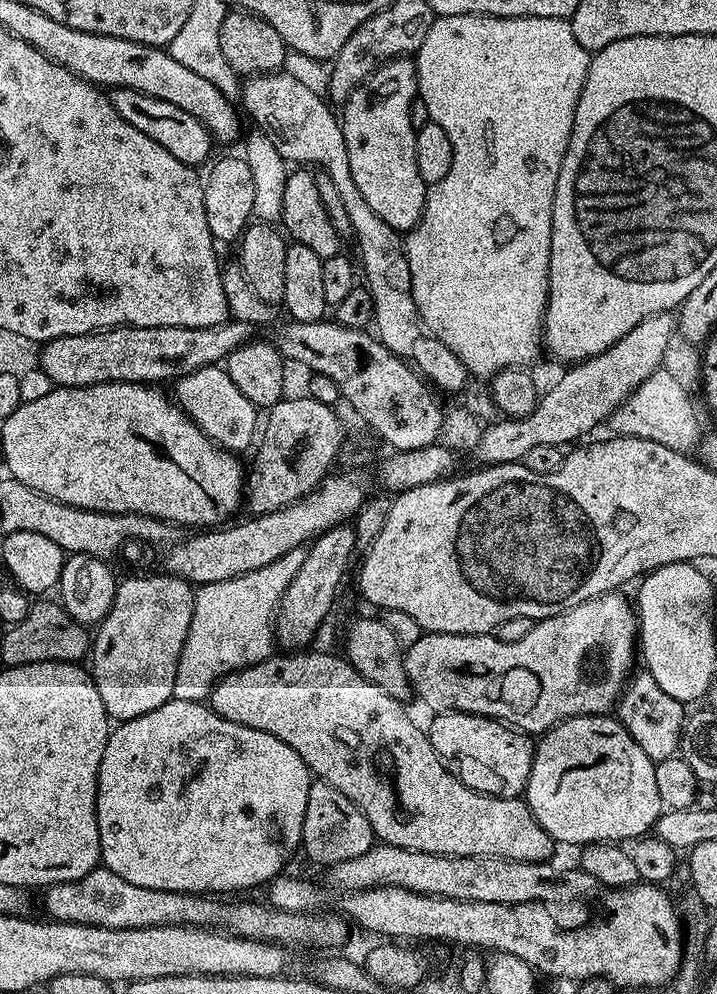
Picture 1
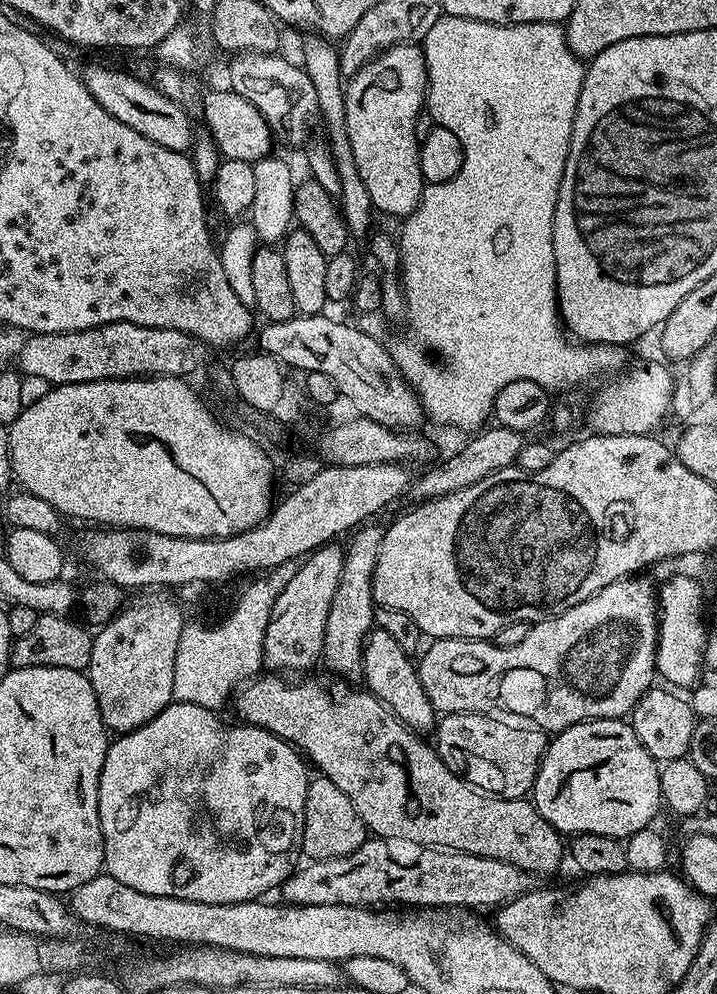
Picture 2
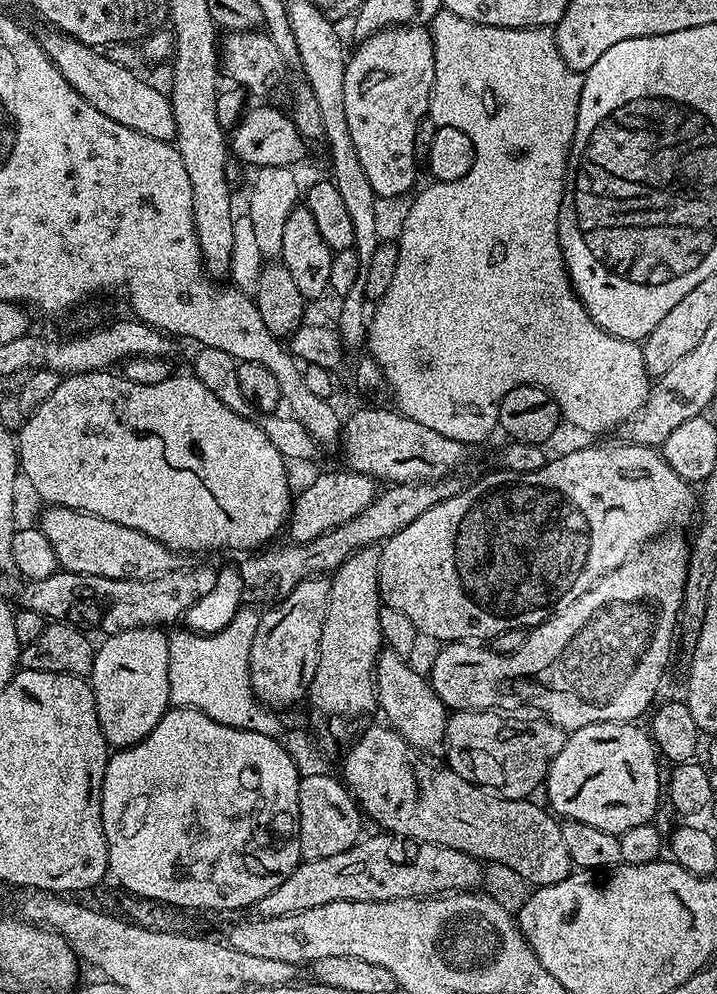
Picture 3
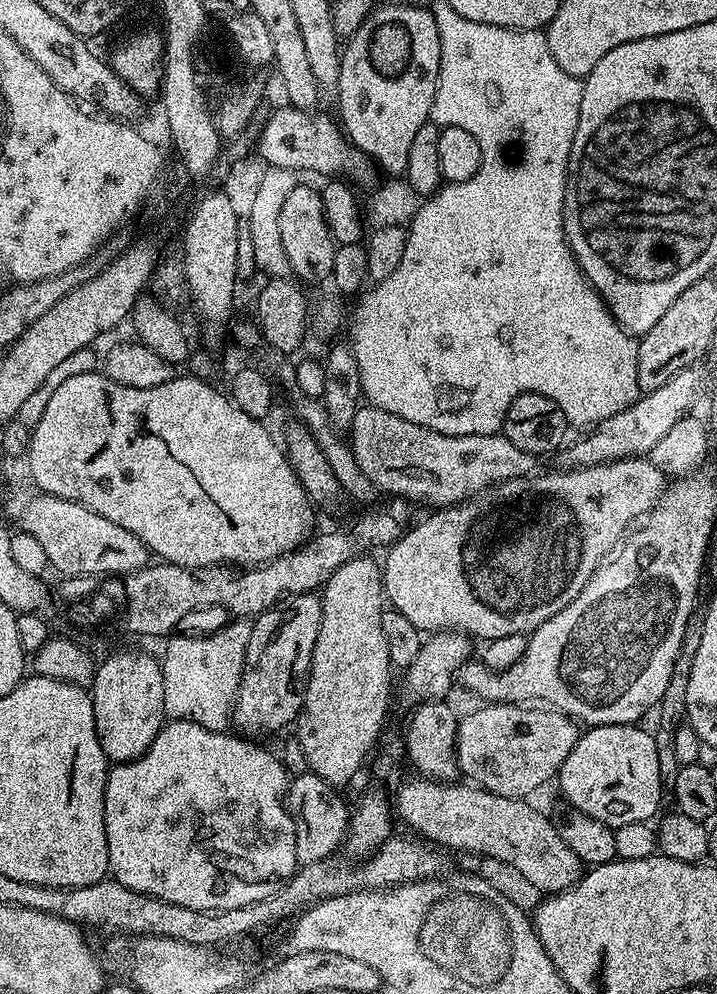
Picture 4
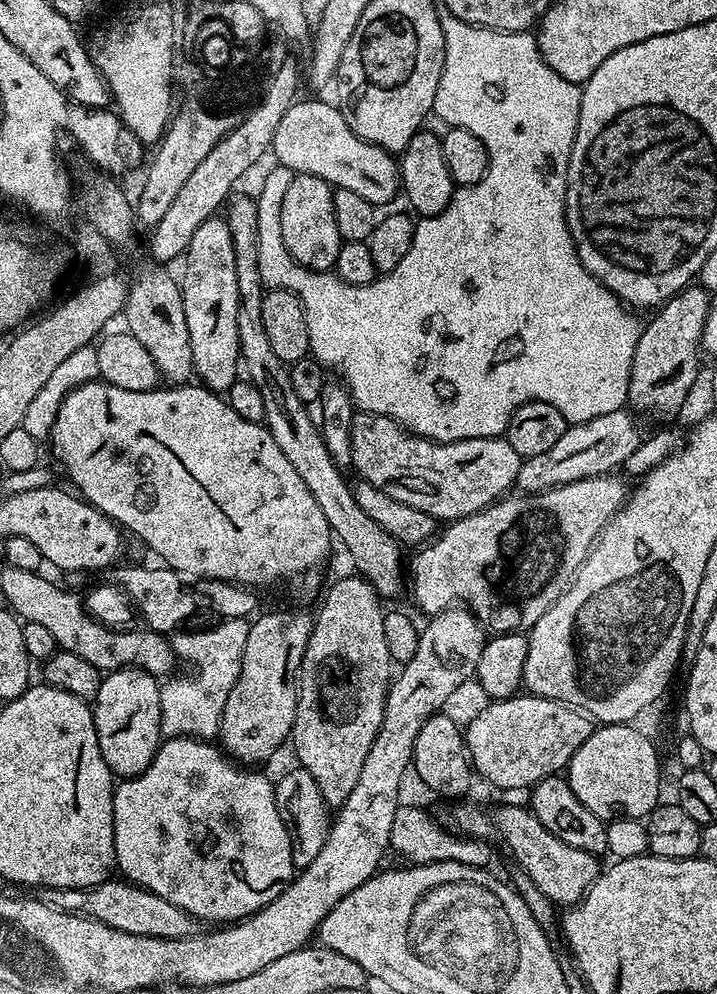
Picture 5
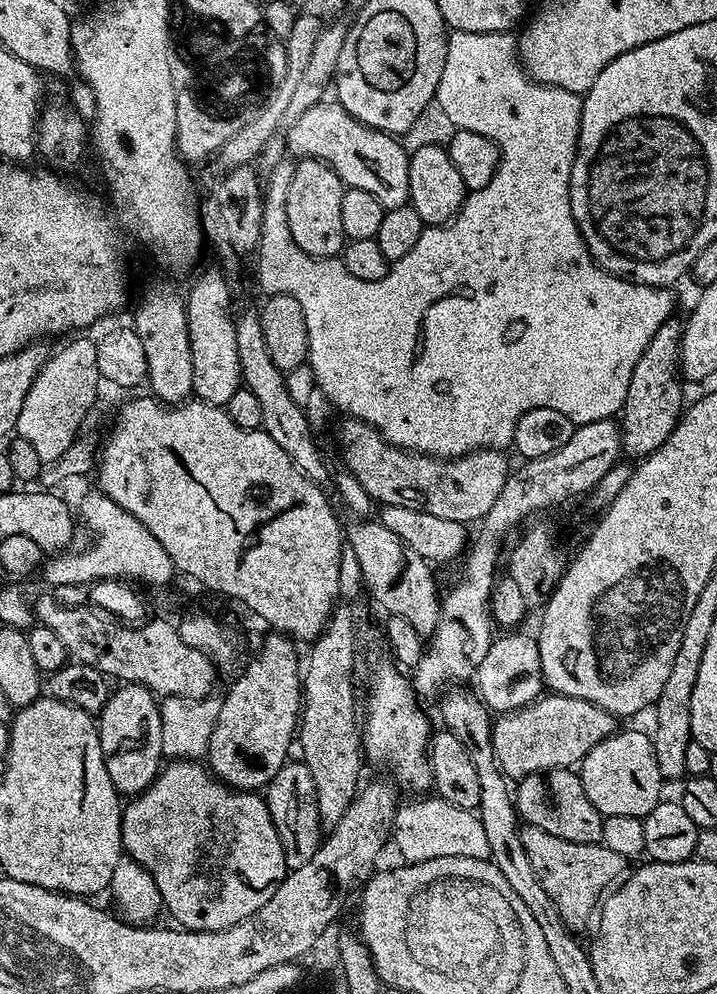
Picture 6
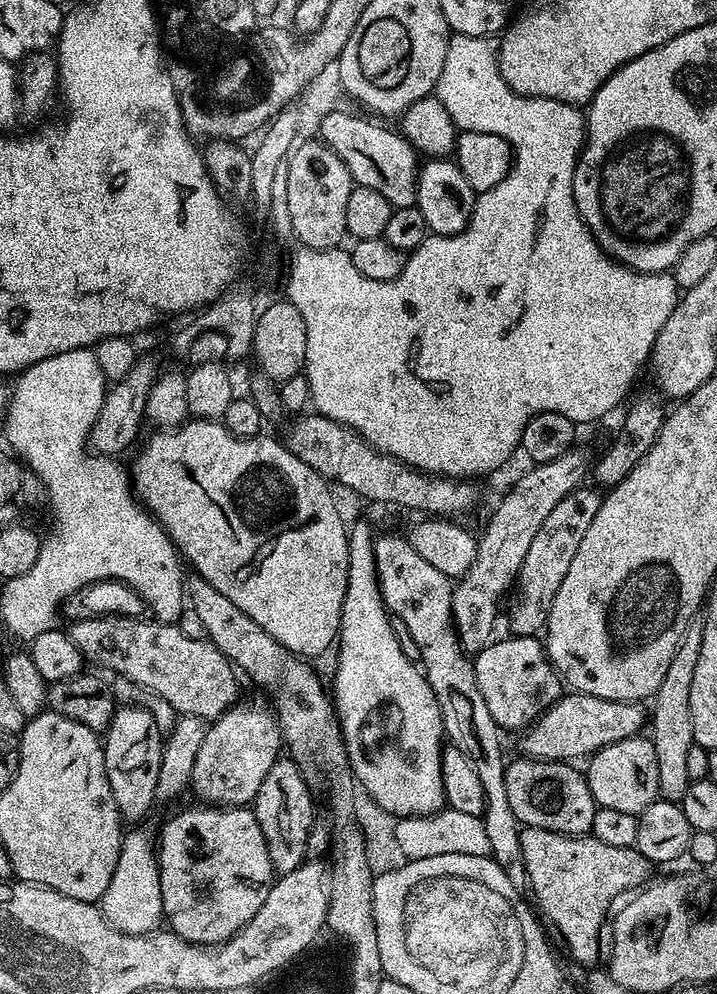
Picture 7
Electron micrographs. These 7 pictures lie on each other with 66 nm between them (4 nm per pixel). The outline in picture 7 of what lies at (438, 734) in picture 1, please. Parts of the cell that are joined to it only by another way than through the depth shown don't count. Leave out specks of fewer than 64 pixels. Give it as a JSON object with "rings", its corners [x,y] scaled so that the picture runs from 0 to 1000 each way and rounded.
{"rings":[[[816,696],[782,699],[743,728],[729,733],[725,753],[731,757],[727,758],[745,765],[788,767],[803,767],[808,761],[824,762],[856,746],[894,739],[901,732],[901,716],[893,712],[897,711],[880,704],[847,704]]]}

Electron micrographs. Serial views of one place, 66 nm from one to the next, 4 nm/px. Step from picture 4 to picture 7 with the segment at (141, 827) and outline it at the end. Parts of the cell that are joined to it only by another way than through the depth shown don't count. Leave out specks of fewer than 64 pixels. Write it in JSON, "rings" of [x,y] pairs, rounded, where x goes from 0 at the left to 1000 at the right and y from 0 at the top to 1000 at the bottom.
{"rings":[[[273,811],[240,821],[223,833],[220,864],[226,911],[238,937],[266,950],[314,950],[371,907],[382,888],[382,874],[360,823],[350,812]]]}

